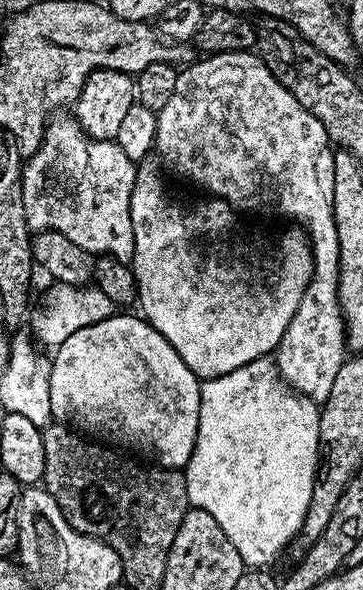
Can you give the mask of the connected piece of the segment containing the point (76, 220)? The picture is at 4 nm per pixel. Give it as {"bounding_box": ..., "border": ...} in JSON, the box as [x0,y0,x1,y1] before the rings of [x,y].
{"bounding_box":[22,115,136,262],"border":[[[52,115],[39,149],[22,165],[25,222],[32,233],[59,231],[81,250],[96,257],[129,262],[133,258],[133,218],[129,214],[129,202],[136,171],[136,161],[130,160],[114,140],[90,140],[79,129],[74,115]]]}

